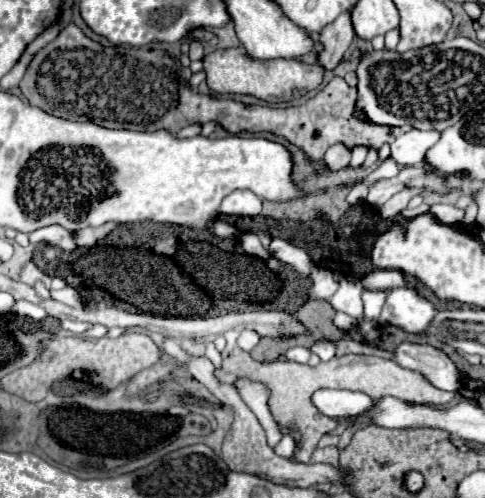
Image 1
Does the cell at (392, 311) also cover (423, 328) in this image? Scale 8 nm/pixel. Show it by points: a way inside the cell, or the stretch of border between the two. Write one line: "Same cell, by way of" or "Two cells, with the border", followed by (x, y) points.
Same cell, by way of (408, 316)

